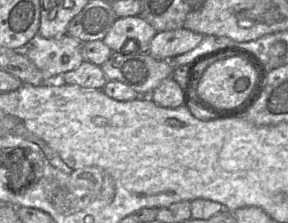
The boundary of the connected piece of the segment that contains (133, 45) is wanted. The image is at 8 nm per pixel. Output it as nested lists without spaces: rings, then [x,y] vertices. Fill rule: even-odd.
[[[139,16],[118,17],[103,38],[112,50],[123,53],[148,53],[157,31]]]

